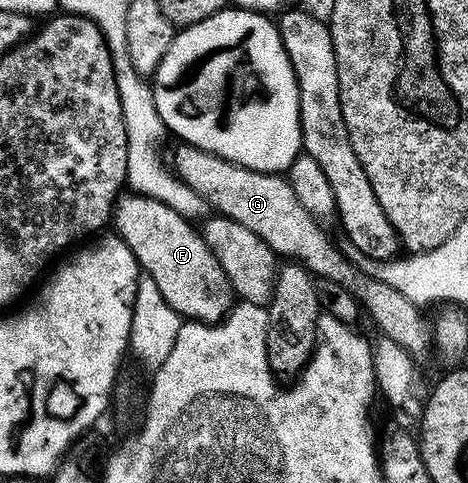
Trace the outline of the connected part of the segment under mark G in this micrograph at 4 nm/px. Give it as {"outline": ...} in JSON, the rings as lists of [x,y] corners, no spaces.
{"outline":[[[190,143],[176,144],[175,165],[173,172],[216,214],[249,227],[253,235],[261,235],[273,252],[283,259],[290,259],[294,264],[304,265],[316,278],[341,283],[354,293],[362,310],[371,315],[379,327],[378,332],[384,337],[393,339],[402,349],[412,355],[420,355],[433,345],[433,329],[423,318],[424,312],[418,305],[389,287],[386,283],[369,278],[350,264],[340,248],[327,238],[319,227],[320,222],[312,216],[297,199],[286,176],[278,173],[262,173],[235,165],[219,157],[218,152],[206,153],[203,149],[193,147]]]}

